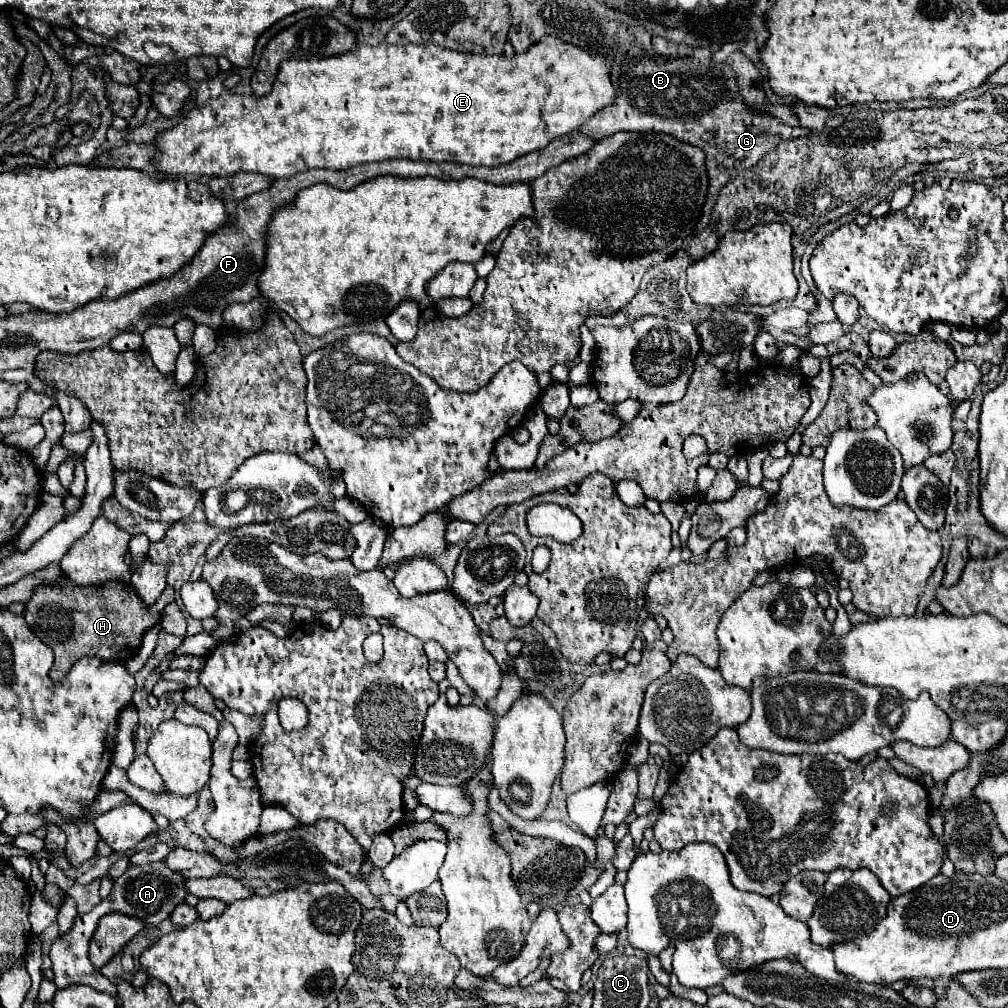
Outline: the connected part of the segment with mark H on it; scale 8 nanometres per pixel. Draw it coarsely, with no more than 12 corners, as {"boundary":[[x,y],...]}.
{"boundary":[[64,574],[26,602],[54,650],[52,680],[82,656],[126,662],[174,600]]}

